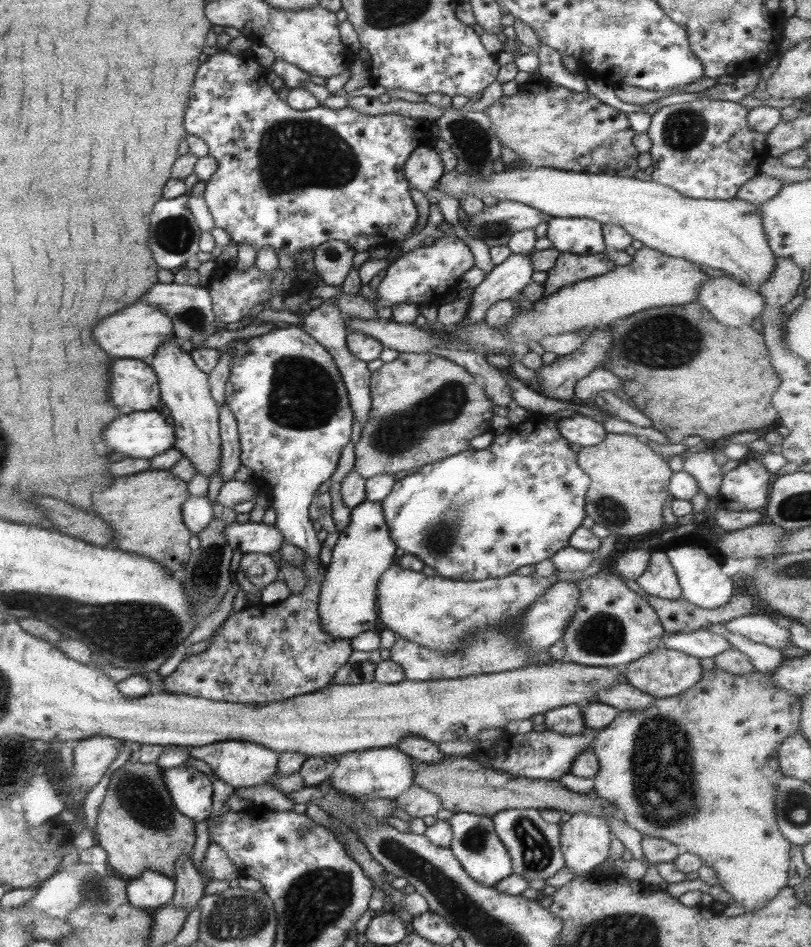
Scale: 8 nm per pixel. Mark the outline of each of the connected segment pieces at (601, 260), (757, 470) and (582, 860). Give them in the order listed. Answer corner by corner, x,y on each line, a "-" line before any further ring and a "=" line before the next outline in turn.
560,253
555,260
555,265
546,272
547,278
542,284
542,297
553,295
555,291
571,283
581,282
585,278
607,274
613,266
614,263
603,253
593,255
=
747,453
739,464
722,475
717,500
723,508
741,512
758,510
762,512
767,500
770,473
=
573,814
560,824
560,849
569,868
576,876
589,876
594,866
608,857
612,833
605,820
589,814

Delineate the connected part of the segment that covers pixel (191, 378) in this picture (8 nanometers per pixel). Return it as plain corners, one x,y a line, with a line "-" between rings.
174,337
160,344
148,365
156,374
160,400
173,419
174,443
172,447
186,456
197,474
215,476
220,474
220,438
218,431
218,408
209,392
208,376
195,367
191,357
179,349
179,341

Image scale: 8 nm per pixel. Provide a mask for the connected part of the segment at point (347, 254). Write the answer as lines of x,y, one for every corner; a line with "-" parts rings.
327,240
313,249
314,270
323,284
339,290
352,268
353,255
353,250
344,242

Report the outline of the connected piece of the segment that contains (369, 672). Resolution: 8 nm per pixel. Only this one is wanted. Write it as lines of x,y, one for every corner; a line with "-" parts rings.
379,650
353,651
343,666
337,669
332,684
359,684
374,679
374,670
381,662

